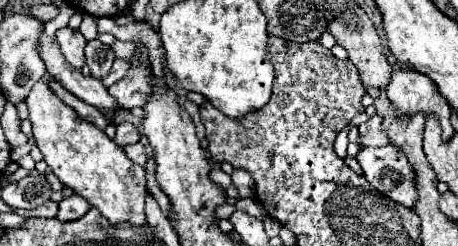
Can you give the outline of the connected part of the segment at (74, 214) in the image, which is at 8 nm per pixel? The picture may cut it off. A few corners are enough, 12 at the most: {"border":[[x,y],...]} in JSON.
{"border":[[78,194],[60,200],[56,220],[76,220],[90,210]]}

